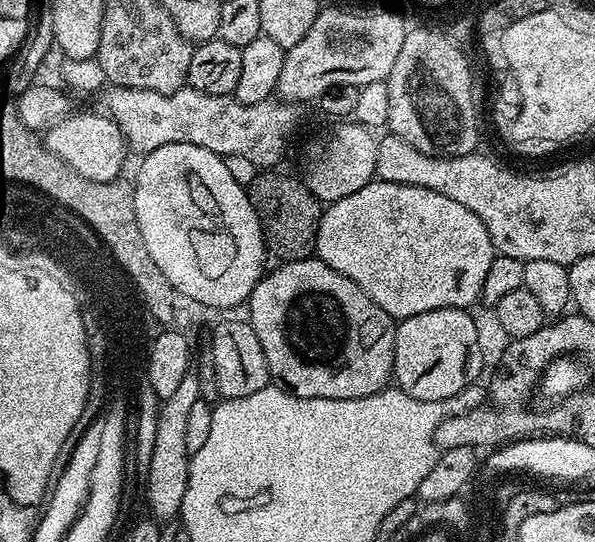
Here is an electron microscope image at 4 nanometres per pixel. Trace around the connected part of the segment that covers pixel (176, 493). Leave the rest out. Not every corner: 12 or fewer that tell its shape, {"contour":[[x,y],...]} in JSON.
{"contour":[[195,371],[159,405],[148,508],[179,517],[186,498],[186,421],[200,397]]}

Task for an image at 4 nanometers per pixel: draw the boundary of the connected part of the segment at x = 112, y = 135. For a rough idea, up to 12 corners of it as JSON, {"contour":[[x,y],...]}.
{"contour":[[76,112],[46,132],[77,176],[121,175],[126,145],[106,114]]}

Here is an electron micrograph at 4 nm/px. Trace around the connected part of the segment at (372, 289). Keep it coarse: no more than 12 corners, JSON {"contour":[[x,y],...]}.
{"contour":[[373,178],[315,255],[402,321],[471,309],[494,249],[466,206]]}

